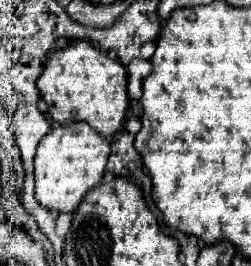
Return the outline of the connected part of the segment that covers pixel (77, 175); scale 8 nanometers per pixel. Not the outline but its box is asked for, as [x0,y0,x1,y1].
[35,124,109,214]

